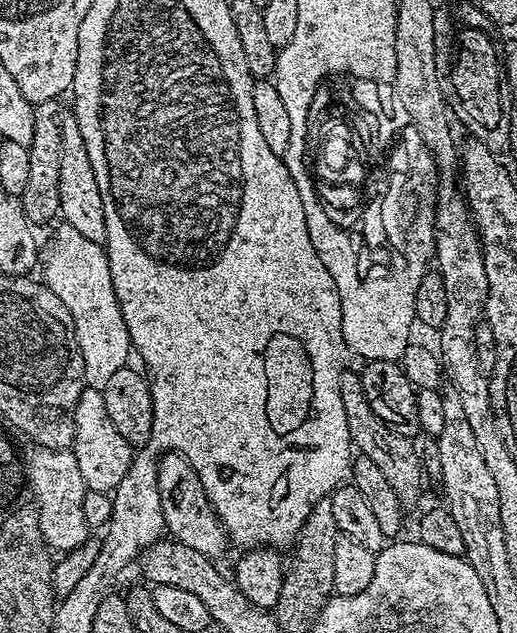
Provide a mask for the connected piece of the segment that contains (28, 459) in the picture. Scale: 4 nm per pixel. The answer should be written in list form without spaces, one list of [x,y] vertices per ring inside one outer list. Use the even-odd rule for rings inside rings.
[[[36,443],[28,447],[30,449],[24,450],[23,453],[24,480],[27,482],[28,492],[33,492],[31,501],[39,515],[41,534],[50,550],[58,549],[58,554],[67,554],[91,537],[87,519],[83,519],[83,495],[87,490],[83,483],[83,475],[79,475],[79,463],[75,463],[75,455],[69,449],[52,449]]]

